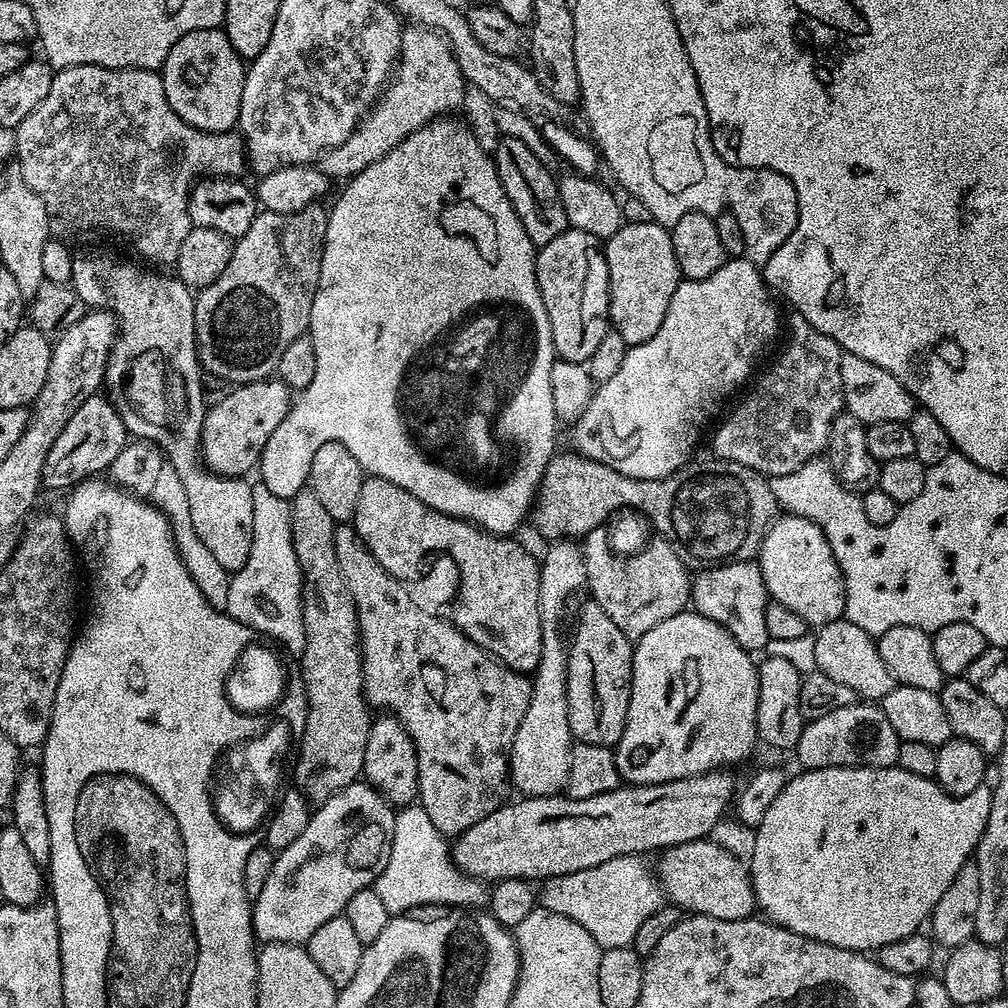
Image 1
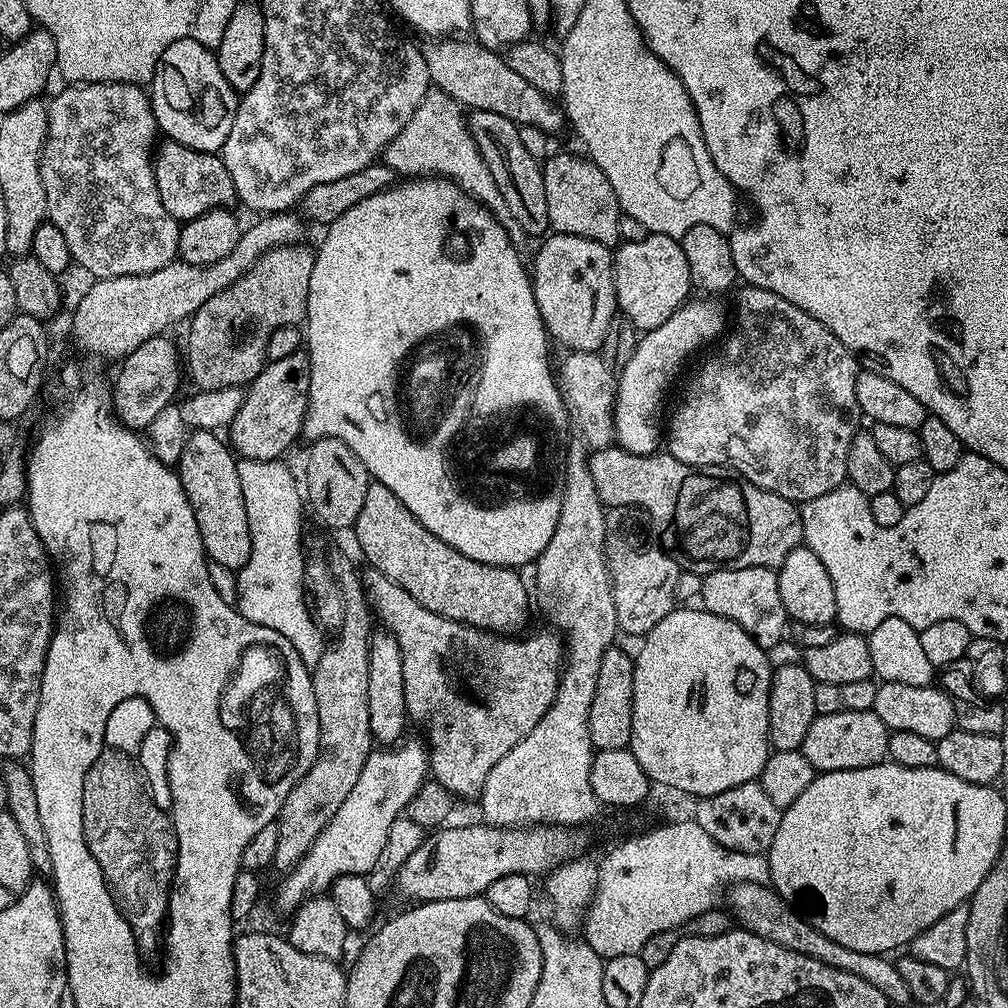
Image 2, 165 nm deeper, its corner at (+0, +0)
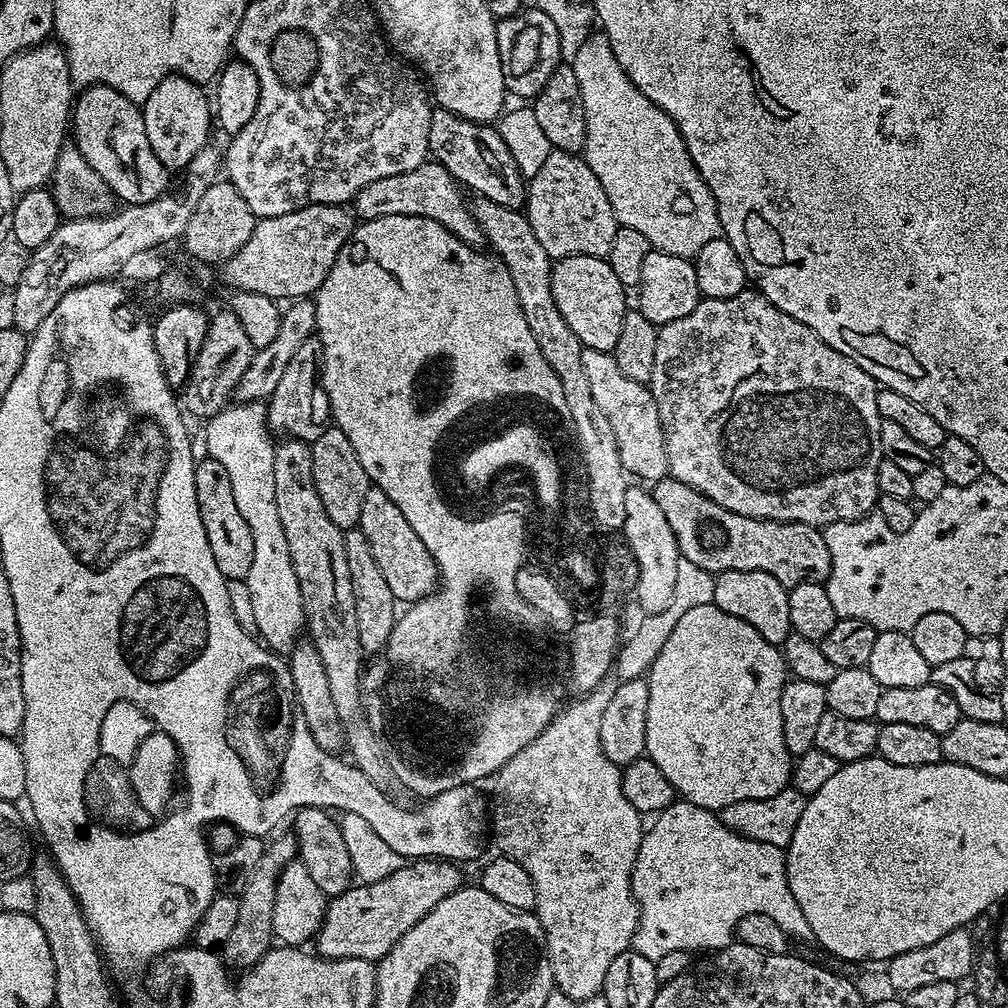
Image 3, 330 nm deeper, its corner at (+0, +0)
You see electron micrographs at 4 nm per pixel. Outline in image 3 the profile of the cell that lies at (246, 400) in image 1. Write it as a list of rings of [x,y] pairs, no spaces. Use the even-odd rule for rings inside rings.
[[[312,335],[298,346],[294,358],[290,358],[290,366],[282,374],[274,394],[266,401],[268,409],[268,427],[277,437],[293,440],[317,440],[330,424],[328,411],[328,395],[318,381],[322,367],[322,342],[319,335]]]

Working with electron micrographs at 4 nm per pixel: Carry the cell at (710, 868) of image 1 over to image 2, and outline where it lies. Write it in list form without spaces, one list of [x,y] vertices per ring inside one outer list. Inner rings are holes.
[[[741,880],[733,883],[727,889],[727,892],[727,911],[731,913],[739,927],[747,928],[748,931],[758,934],[758,938],[766,938],[766,942],[786,946],[798,954],[818,958],[838,970],[858,974],[858,978],[866,978],[866,982],[870,982],[870,986],[878,986],[878,990],[882,990],[882,994],[888,1000],[889,1005],[911,1005],[913,1003],[913,998],[906,986],[906,982],[902,982],[902,974],[898,974],[895,963],[887,955],[879,952],[850,950],[850,946],[838,946],[838,942],[826,938],[826,934],[819,932],[813,926],[811,920],[801,915],[789,901],[782,899],[777,894],[776,889],[767,883]]]

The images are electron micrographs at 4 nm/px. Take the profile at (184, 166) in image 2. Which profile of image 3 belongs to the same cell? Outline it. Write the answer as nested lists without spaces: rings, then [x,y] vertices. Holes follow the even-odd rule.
[[[93,84],[92,87],[83,89],[74,100],[70,117],[70,136],[82,154],[82,158],[86,158],[89,166],[106,182],[117,201],[124,200],[120,202],[125,205],[145,204],[154,202],[156,198],[169,191],[170,170],[161,162],[158,154],[154,154],[154,146],[150,146],[141,105],[135,104],[118,90],[105,84]]]

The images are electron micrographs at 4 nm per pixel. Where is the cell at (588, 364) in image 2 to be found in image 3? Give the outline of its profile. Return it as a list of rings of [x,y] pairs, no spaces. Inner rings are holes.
[[[582,350],[582,366],[590,381],[590,394],[594,398],[597,413],[607,424],[614,443],[618,446],[618,458],[625,473],[641,476],[644,482],[655,482],[669,475],[666,458],[666,442],[662,434],[662,422],[658,418],[658,406],[649,385],[634,382],[618,370],[618,362],[611,352]]]

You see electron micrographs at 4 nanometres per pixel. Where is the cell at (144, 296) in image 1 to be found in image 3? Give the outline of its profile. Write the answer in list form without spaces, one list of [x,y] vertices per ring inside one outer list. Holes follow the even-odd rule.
[[[211,458],[197,459],[194,490],[198,494],[202,526],[206,526],[206,542],[210,542],[210,554],[214,554],[218,570],[222,570],[227,581],[247,580],[250,566],[254,566],[254,534],[250,534],[250,526],[246,526],[246,518],[242,518],[234,502],[234,489],[230,486],[230,474],[226,474],[226,466]]]

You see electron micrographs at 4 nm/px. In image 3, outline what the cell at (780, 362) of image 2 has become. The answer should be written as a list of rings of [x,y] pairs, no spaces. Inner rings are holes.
[[[745,290],[734,294],[734,298],[701,299],[700,304],[694,306],[694,310],[690,310],[690,314],[686,314],[686,318],[674,318],[674,322],[659,325],[656,330],[656,341],[654,342],[654,374],[652,375],[650,387],[652,389],[654,402],[658,406],[658,418],[662,422],[662,434],[666,442],[666,458],[668,459],[668,470],[671,479],[677,480],[678,482],[686,482],[686,486],[690,486],[694,490],[706,494],[706,498],[718,502],[718,506],[726,506],[726,510],[734,510],[734,514],[742,514],[743,516],[754,518],[755,520],[798,522],[799,524],[809,524],[819,529],[823,529],[825,526],[833,524],[834,522],[861,520],[862,517],[868,515],[869,512],[877,507],[878,497],[880,496],[877,474],[878,466],[882,459],[882,453],[880,451],[881,419],[878,414],[878,402],[876,401],[878,391],[876,381],[870,378],[870,374],[866,374],[866,370],[862,370],[862,366],[858,366],[858,362],[854,362],[850,358],[838,354],[838,350],[834,350],[826,342],[822,342],[822,338],[818,338],[818,334],[814,334],[814,330],[810,330],[810,326],[806,326],[802,322],[798,322],[798,318],[790,318],[790,314],[778,310],[778,306],[771,304],[762,293],[755,290]]]

